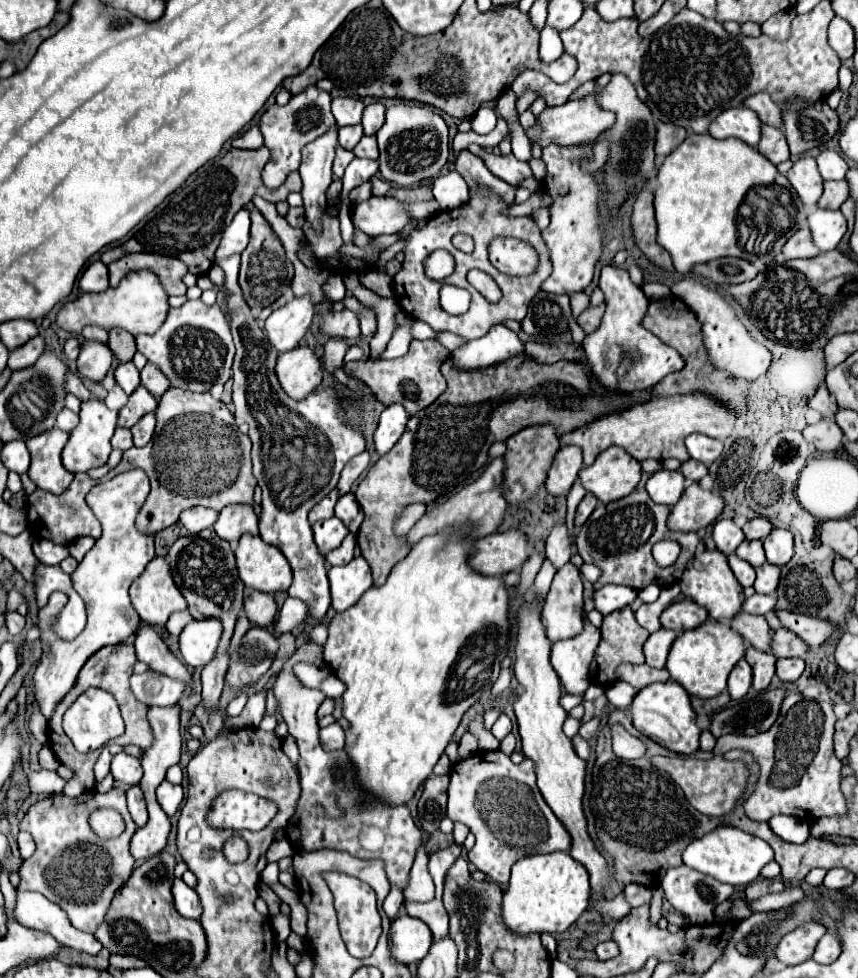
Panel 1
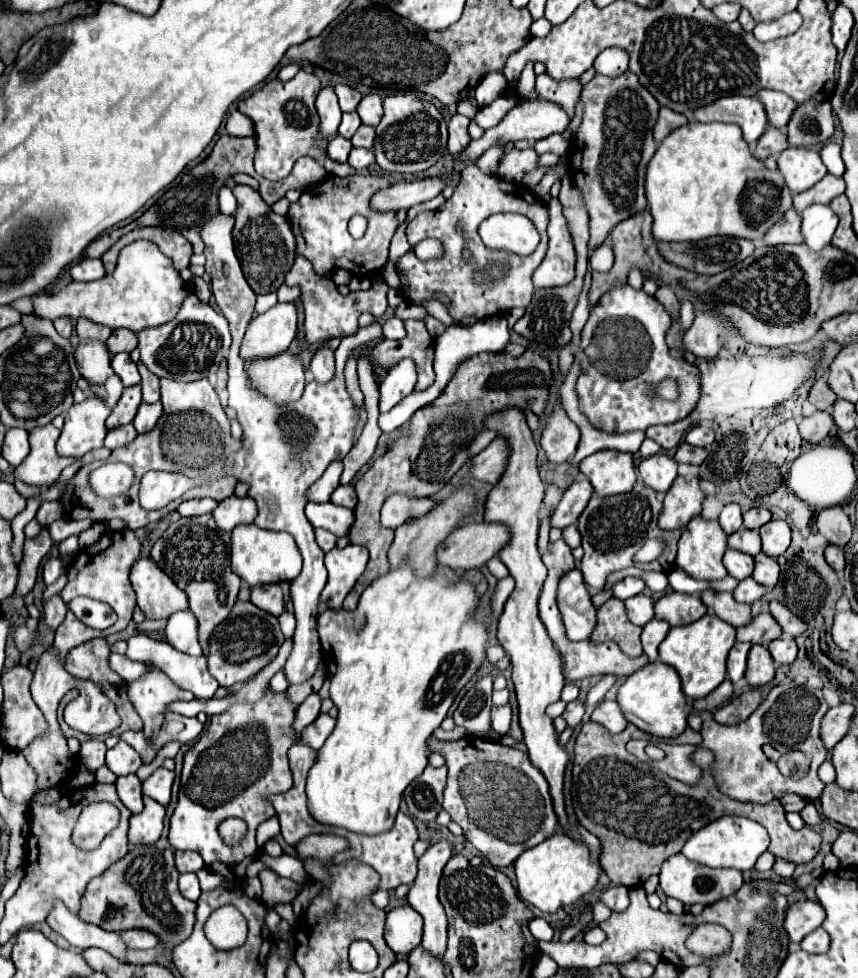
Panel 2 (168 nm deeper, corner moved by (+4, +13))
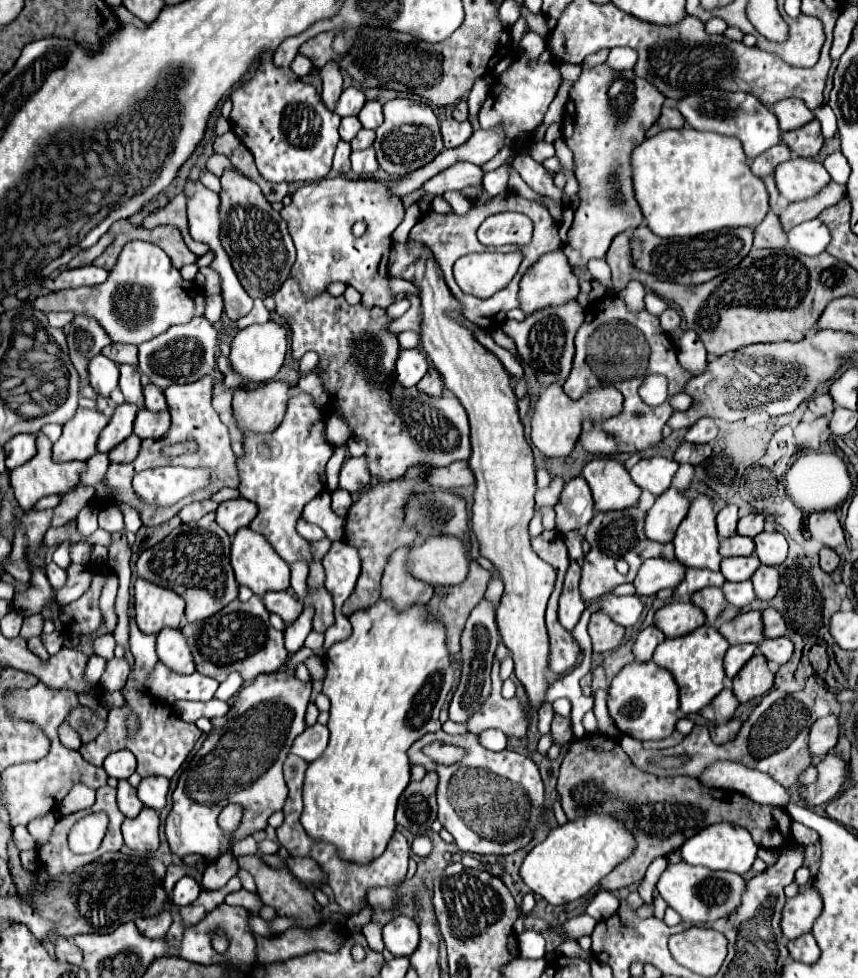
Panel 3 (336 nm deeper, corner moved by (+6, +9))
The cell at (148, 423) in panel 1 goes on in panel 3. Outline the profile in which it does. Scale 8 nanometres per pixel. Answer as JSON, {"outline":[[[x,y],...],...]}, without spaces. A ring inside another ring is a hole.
{"outline":[[[139,409],[137,419],[135,419],[135,435],[139,439],[147,437],[163,437],[169,431],[171,425],[171,415],[167,411],[153,413],[149,409]]]}

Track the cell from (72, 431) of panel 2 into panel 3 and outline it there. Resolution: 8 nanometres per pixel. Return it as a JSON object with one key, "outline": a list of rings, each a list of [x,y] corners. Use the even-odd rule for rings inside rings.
{"outline":[[[79,407],[75,417],[63,425],[63,435],[53,443],[53,461],[87,461],[95,455],[97,437],[109,419],[97,409]]]}

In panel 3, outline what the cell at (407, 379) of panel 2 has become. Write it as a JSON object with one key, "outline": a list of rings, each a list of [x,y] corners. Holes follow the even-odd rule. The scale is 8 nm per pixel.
{"outline":[[[417,347],[405,349],[397,359],[397,381],[401,381],[403,387],[413,387],[427,373],[427,369],[429,365],[423,351],[419,351]]]}

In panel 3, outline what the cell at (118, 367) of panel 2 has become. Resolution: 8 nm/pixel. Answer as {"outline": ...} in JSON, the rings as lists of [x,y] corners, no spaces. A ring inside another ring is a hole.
{"outline":[[[121,365],[121,379],[119,379],[119,389],[123,391],[125,403],[133,403],[137,407],[143,407],[143,387],[139,381],[139,371],[133,365]]]}

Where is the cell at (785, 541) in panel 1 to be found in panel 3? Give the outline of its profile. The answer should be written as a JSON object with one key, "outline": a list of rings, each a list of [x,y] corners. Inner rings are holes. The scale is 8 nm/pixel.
{"outline":[[[779,531],[759,533],[755,539],[755,553],[763,565],[781,565],[787,557],[787,541]]]}

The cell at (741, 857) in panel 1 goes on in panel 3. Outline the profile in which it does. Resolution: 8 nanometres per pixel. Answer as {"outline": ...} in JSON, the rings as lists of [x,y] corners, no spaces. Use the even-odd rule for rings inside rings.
{"outline":[[[715,823],[713,827],[705,827],[705,831],[697,833],[693,839],[687,839],[685,845],[681,847],[683,861],[689,865],[703,865],[707,869],[723,869],[723,871],[733,871],[743,875],[745,871],[751,869],[755,857],[757,857],[757,845],[753,843],[749,831],[743,827],[737,827],[733,823]]]}

